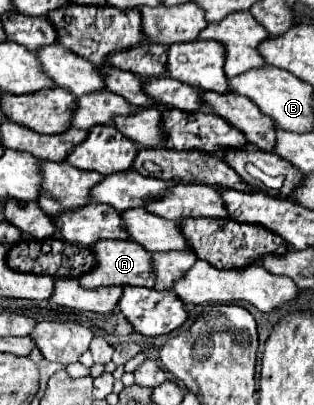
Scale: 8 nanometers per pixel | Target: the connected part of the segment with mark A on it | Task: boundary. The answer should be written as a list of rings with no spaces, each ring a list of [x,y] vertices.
[[[102,241],[102,243],[98,243],[98,247],[94,247],[94,255],[98,255],[98,271],[90,271],[90,275],[82,275],[82,279],[78,279],[82,283],[82,287],[86,287],[86,289],[112,287],[112,285],[154,287],[154,283],[156,283],[150,251],[142,249],[134,241]]]

